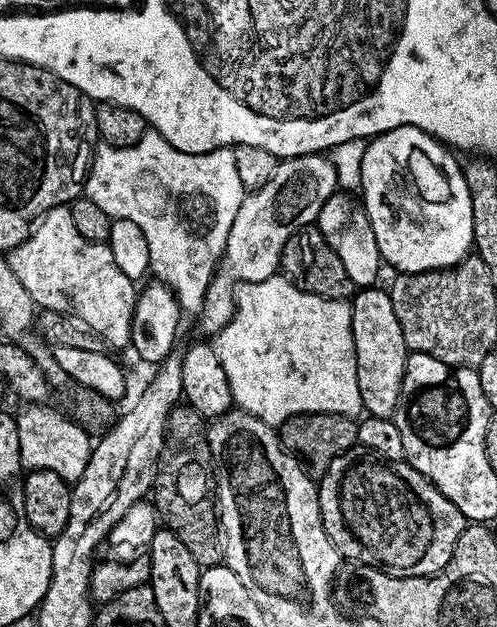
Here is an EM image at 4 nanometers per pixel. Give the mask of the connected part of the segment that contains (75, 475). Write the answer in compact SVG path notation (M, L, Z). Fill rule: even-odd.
M48 403L25 404L21 413L16 413L17 433L19 434L19 454L21 463L29 470L52 470L59 478L76 482L83 478L87 462L91 458L95 444L84 427L68 415L48 408Z

